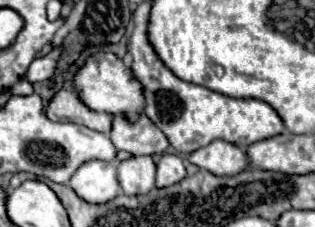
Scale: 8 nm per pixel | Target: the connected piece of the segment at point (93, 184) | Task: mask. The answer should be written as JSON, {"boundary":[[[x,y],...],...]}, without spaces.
{"boundary":[[[108,161],[84,163],[72,175],[68,185],[88,203],[108,203],[122,193],[116,179],[116,163]]]}

